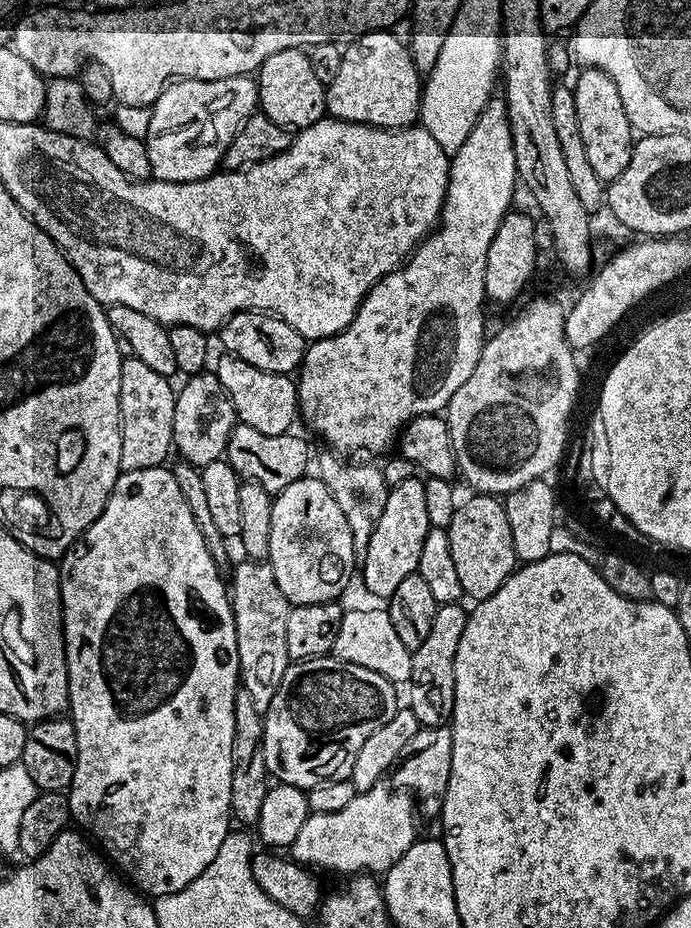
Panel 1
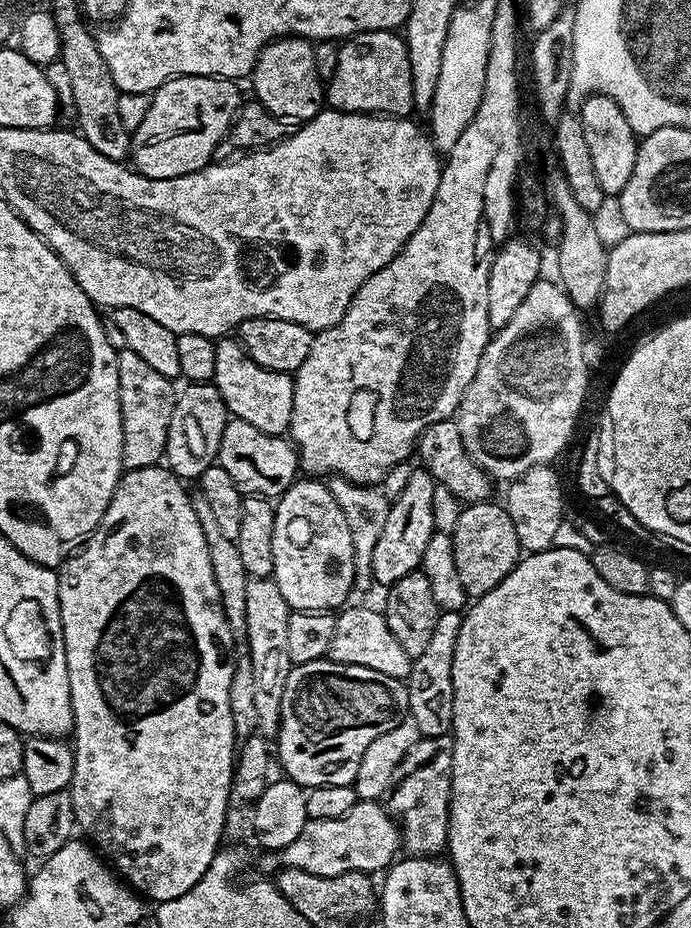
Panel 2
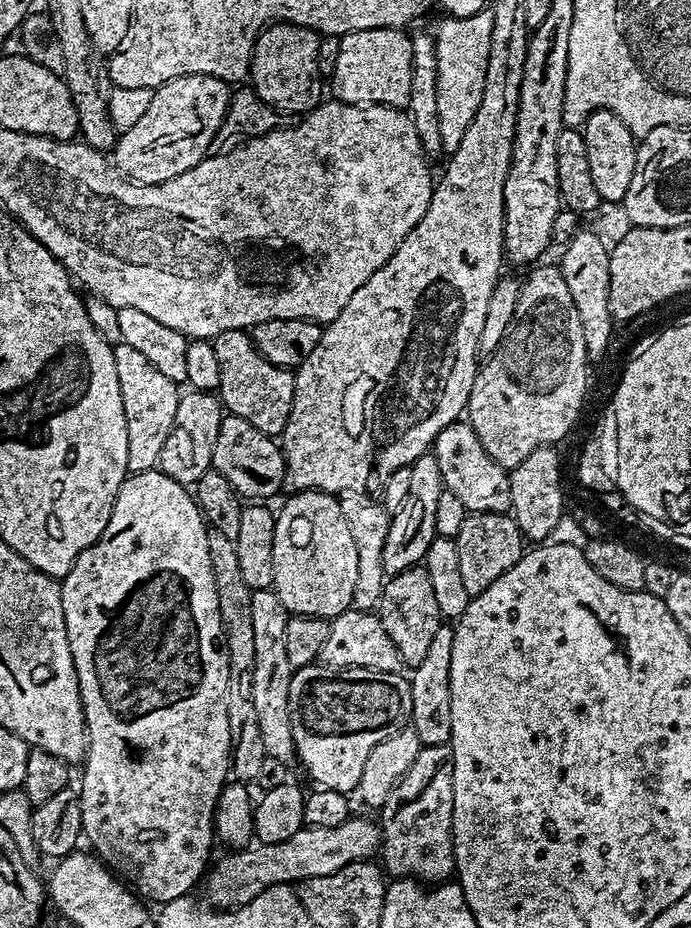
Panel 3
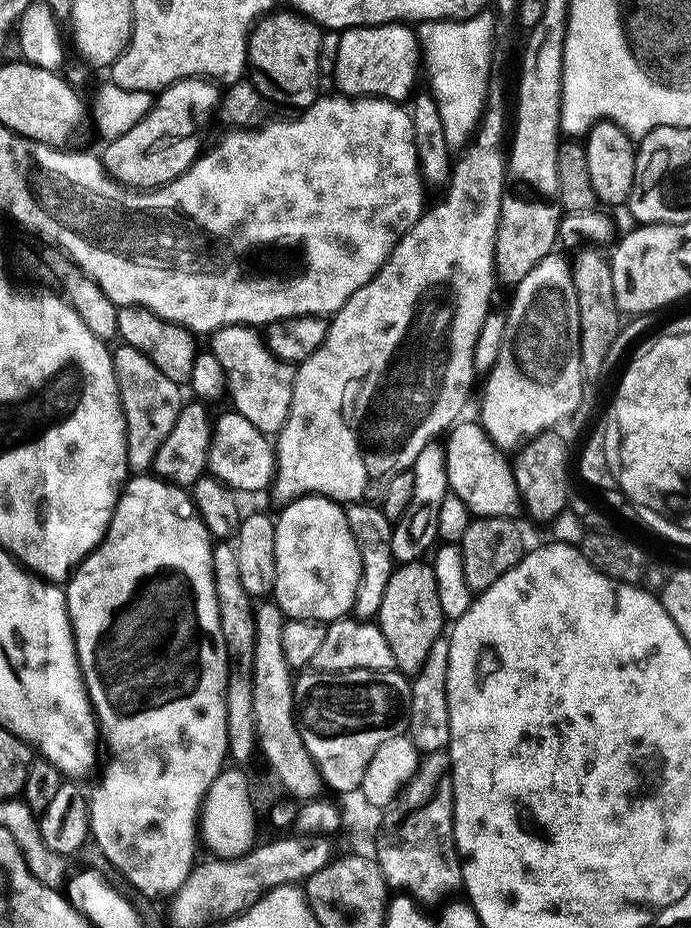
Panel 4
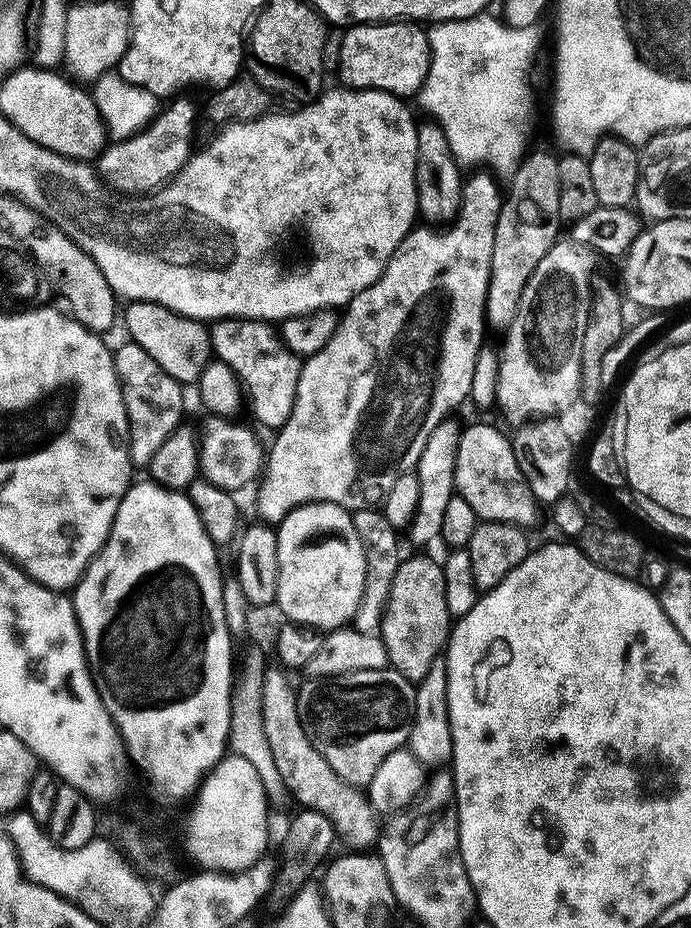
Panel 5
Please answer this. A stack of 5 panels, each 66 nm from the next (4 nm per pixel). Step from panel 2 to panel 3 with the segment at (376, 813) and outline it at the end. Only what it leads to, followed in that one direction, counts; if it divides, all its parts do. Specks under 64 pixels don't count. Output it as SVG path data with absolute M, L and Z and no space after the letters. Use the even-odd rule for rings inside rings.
M349 818L335 824L333 828L305 826L298 830L298 834L286 838L286 842L257 843L256 848L245 846L228 854L232 856L222 857L217 864L215 861L202 884L204 896L213 909L239 908L240 905L249 904L254 898L258 898L258 894L268 888L292 886L306 878L332 874L334 870L340 870L347 864L375 857L372 855L375 852L377 855L381 844L380 829L373 821L371 824L368 820Z

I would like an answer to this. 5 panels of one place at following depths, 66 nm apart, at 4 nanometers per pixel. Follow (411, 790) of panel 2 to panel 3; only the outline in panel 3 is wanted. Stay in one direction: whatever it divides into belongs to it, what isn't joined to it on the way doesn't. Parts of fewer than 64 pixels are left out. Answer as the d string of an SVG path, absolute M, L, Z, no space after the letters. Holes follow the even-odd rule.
M444 762L421 786L420 793L413 800L398 805L393 812L385 811L385 816L378 820L382 856L384 852L382 864L389 873L393 872L393 877L411 878L417 882L444 882L455 873L456 855L452 849L453 786L452 765Z

